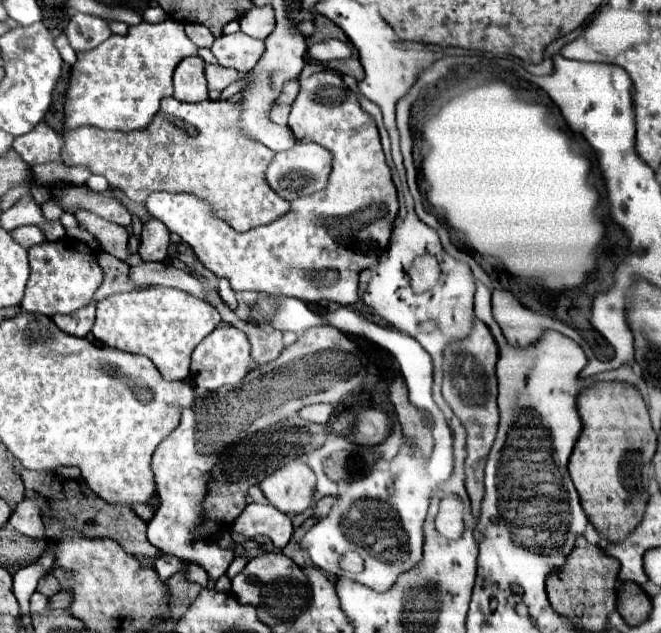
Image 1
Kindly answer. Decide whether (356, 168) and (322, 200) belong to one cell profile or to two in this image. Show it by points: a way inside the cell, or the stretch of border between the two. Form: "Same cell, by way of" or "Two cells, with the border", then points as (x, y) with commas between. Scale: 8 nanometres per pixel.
Same cell, by way of (344, 194)

